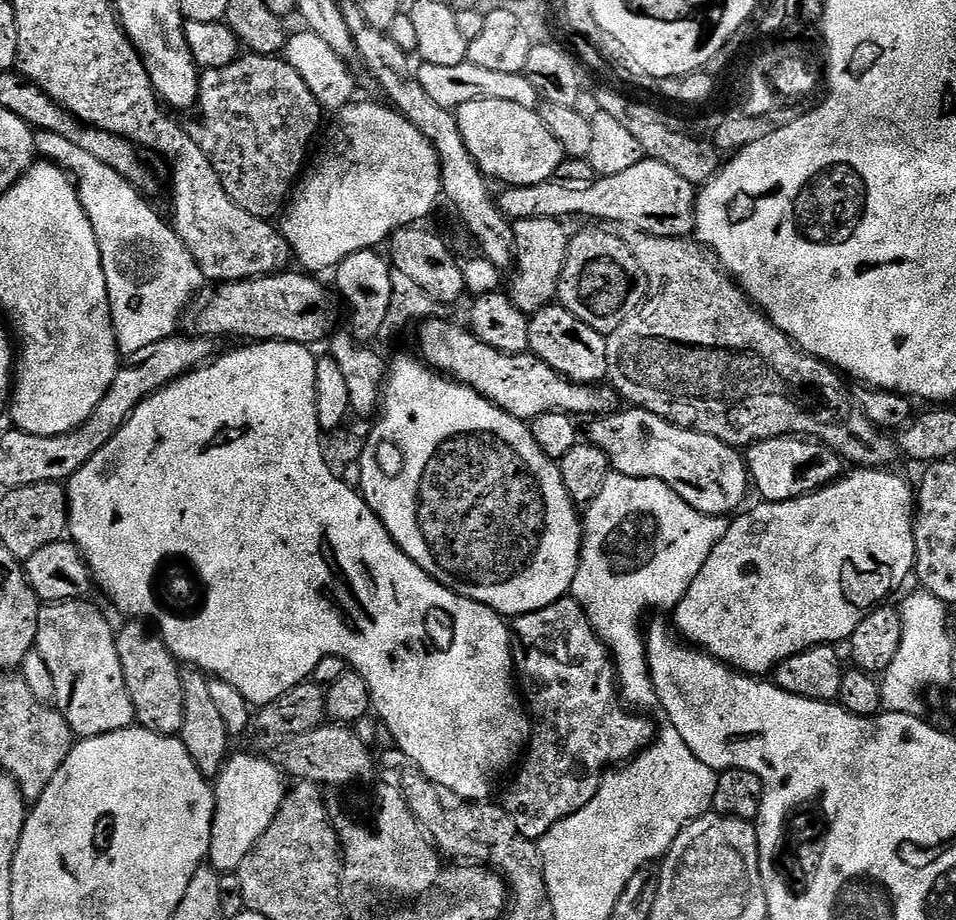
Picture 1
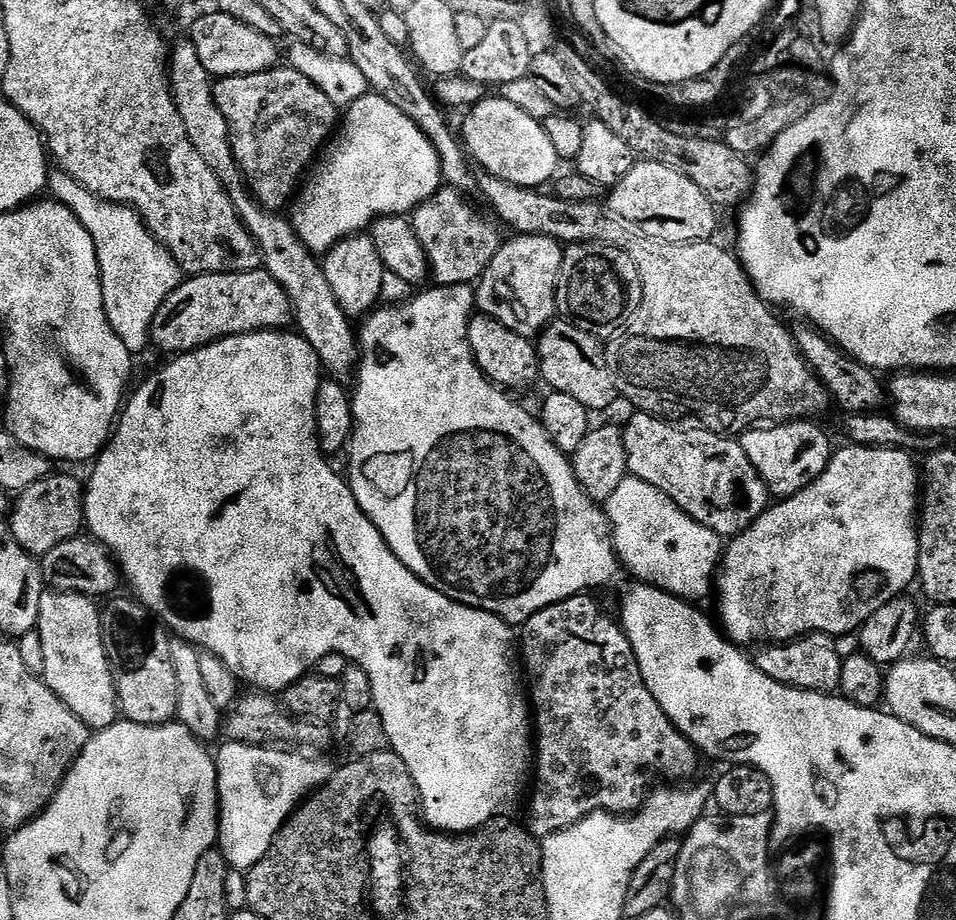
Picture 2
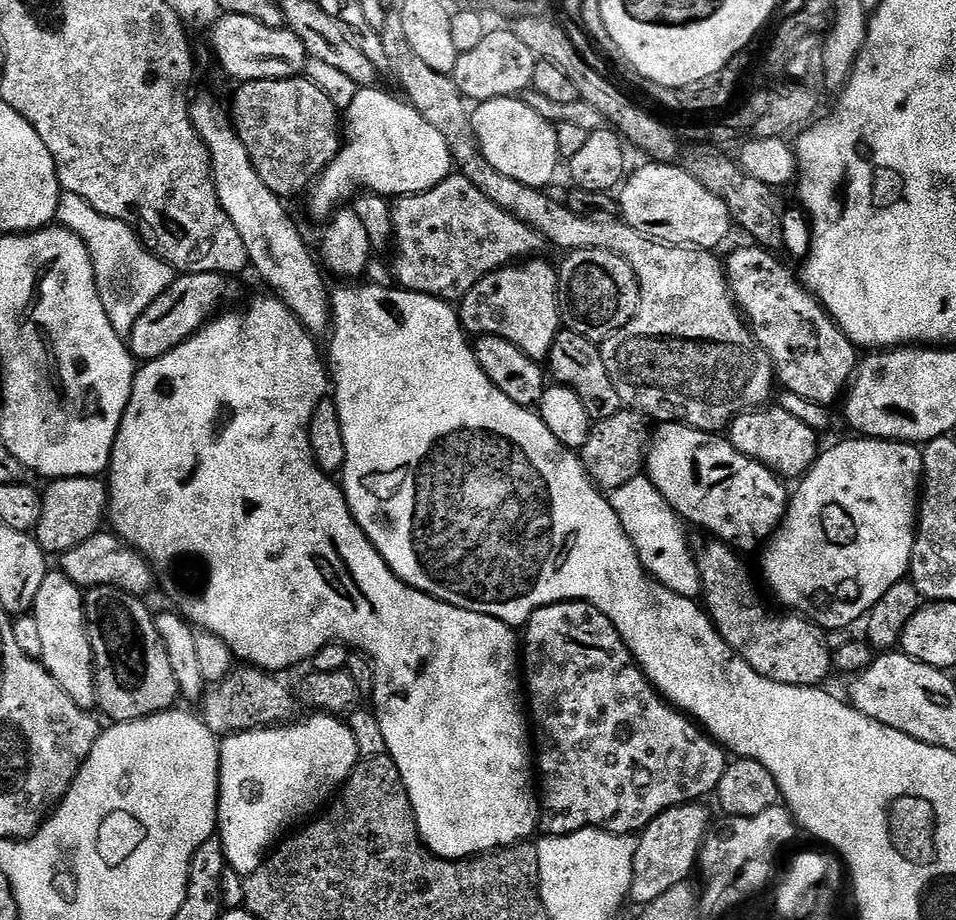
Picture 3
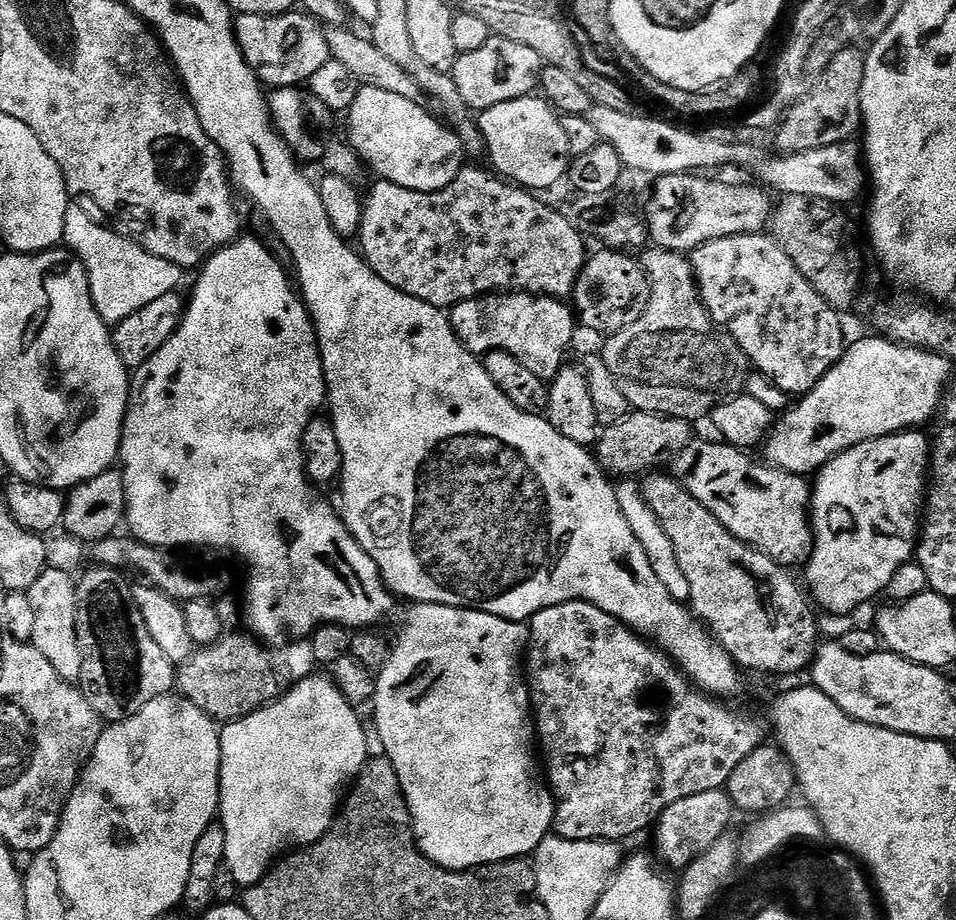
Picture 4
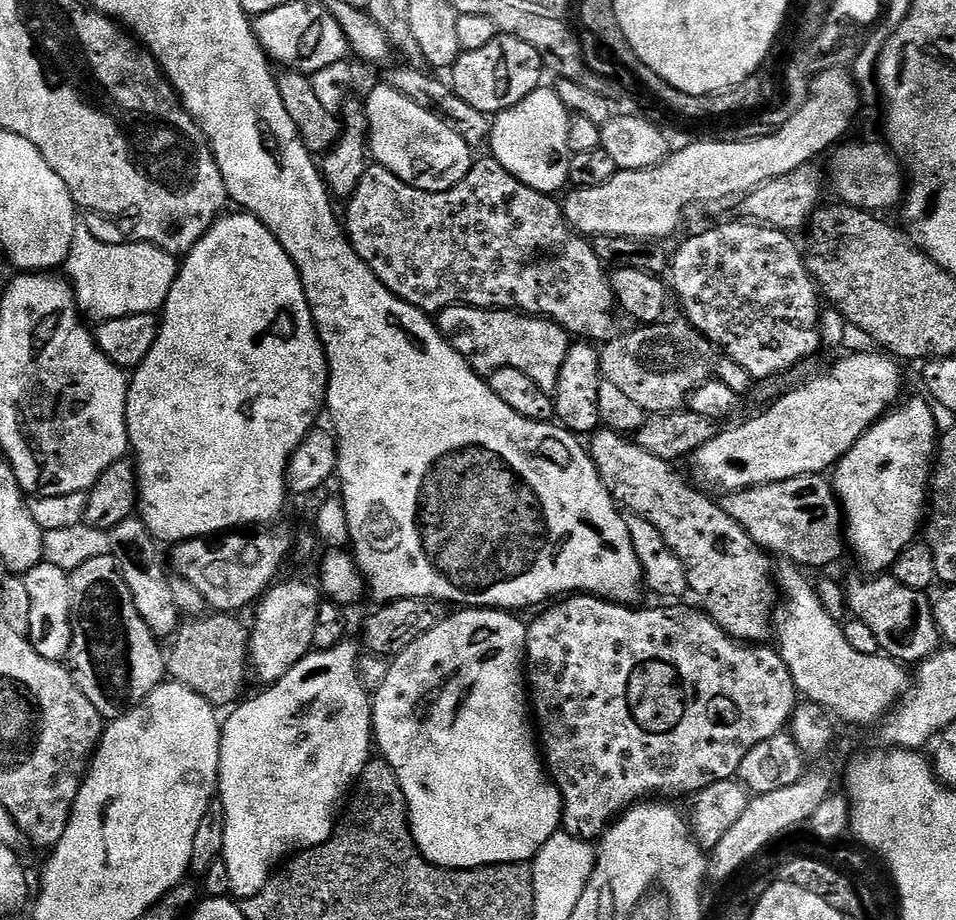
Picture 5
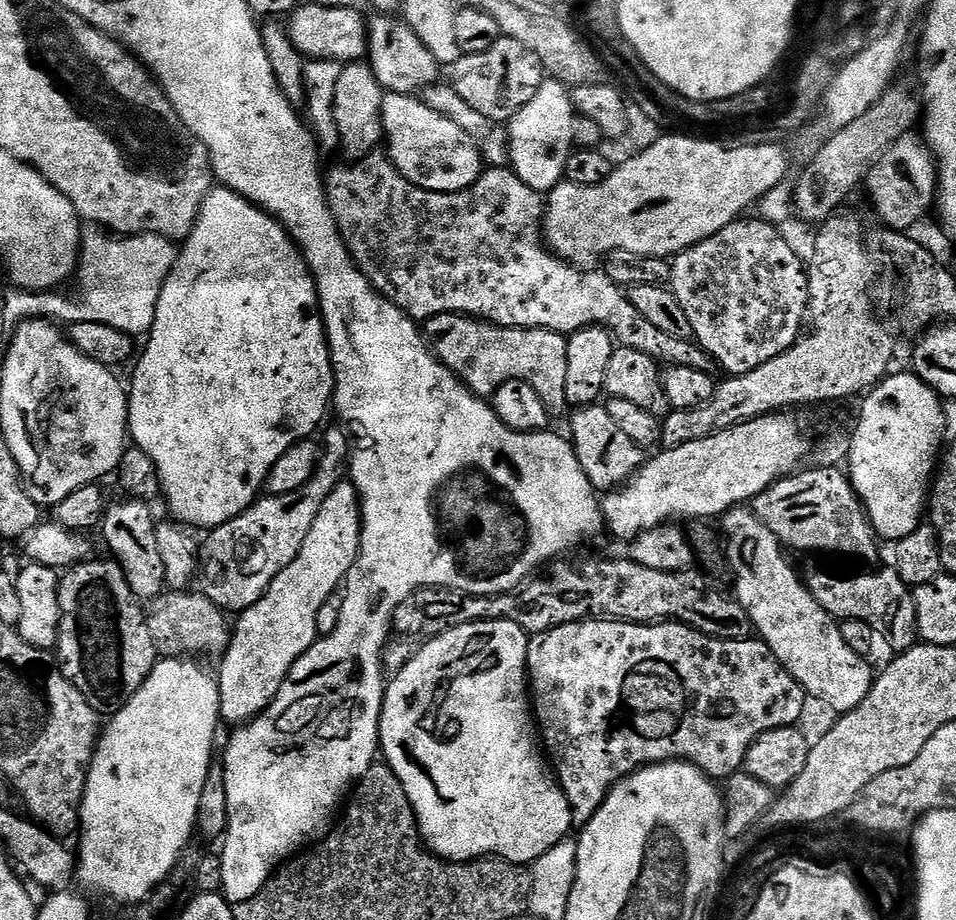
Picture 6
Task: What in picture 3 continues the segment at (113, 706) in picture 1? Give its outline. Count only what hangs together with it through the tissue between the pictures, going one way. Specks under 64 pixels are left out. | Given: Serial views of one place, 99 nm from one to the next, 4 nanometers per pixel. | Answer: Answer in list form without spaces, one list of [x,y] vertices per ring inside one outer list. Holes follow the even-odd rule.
[[[59,570],[49,571],[46,578],[42,578],[42,587],[38,589],[38,598],[34,598],[32,617],[38,622],[42,654],[38,657],[54,682],[74,698],[79,708],[89,710],[97,707],[96,703],[96,675],[92,669],[92,647],[86,630],[84,617],[84,592],[66,574]]]

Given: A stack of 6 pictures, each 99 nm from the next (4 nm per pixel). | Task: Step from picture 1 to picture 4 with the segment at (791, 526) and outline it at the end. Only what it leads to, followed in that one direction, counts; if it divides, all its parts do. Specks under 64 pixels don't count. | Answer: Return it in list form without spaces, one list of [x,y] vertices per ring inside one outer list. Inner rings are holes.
[[[909,430],[896,432],[886,438],[867,440],[833,456],[826,467],[815,473],[810,505],[812,553],[808,555],[802,571],[805,580],[803,583],[811,599],[821,609],[824,607],[836,616],[844,616],[847,612],[862,607],[879,592],[880,595],[887,593],[890,578],[894,578],[900,567],[913,559],[922,531],[926,477],[930,472],[930,440],[924,434],[920,430]]]

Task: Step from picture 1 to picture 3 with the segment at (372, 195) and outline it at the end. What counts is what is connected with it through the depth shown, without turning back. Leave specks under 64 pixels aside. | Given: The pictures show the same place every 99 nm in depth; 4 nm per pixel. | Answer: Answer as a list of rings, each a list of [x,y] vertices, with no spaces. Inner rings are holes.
[[[376,86],[361,87],[346,110],[340,153],[311,193],[312,212],[316,216],[331,217],[340,206],[336,204],[357,190],[375,192],[385,198],[429,192],[453,171],[446,138],[442,138],[442,134],[438,134],[438,130],[434,130],[434,126],[430,126],[430,122],[426,122],[426,118],[399,95],[391,96],[378,89]]]

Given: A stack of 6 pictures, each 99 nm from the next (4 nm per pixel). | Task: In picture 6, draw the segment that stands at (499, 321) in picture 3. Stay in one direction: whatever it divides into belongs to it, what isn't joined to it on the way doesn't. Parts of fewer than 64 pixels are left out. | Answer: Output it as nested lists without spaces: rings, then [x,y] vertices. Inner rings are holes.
[[[435,316],[423,321],[422,332],[431,347],[433,356],[444,364],[465,384],[475,396],[491,398],[506,382],[520,380],[538,392],[549,417],[556,418],[569,407],[566,398],[566,350],[568,341],[561,333],[545,328],[500,328],[470,316]]]

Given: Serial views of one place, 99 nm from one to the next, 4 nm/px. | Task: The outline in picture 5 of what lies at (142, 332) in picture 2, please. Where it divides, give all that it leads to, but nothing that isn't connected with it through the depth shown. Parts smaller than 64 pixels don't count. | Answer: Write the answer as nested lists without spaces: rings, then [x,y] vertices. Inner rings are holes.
[[[84,226],[77,227],[74,234],[66,261],[66,276],[76,293],[81,313],[85,317],[93,316],[93,321],[159,313],[176,281],[177,257],[153,244],[124,243],[128,244],[107,244]]]

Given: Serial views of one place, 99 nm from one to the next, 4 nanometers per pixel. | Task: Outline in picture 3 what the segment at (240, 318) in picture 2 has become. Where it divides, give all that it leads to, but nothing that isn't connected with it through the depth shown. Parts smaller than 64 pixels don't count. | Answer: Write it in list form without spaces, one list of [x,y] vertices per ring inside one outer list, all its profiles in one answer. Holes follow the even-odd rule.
[[[219,272],[177,275],[172,285],[161,296],[154,298],[154,302],[150,302],[142,318],[138,318],[138,322],[134,322],[134,326],[128,331],[128,351],[137,361],[147,362],[162,358],[183,340],[189,340],[221,311],[220,303],[228,296],[228,284],[229,277]]]

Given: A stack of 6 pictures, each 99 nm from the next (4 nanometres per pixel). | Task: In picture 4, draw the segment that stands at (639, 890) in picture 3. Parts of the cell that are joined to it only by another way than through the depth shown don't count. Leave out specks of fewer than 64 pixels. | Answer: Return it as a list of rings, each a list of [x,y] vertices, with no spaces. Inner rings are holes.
[[[706,790],[706,794],[690,794],[690,798],[674,802],[674,806],[666,806],[666,810],[654,825],[655,859],[669,869],[688,868],[690,862],[694,862],[694,858],[706,854],[706,850],[710,850],[710,846],[714,846],[718,838],[725,836],[729,831],[728,823],[731,822],[732,815],[734,815],[732,800],[724,790]]]

